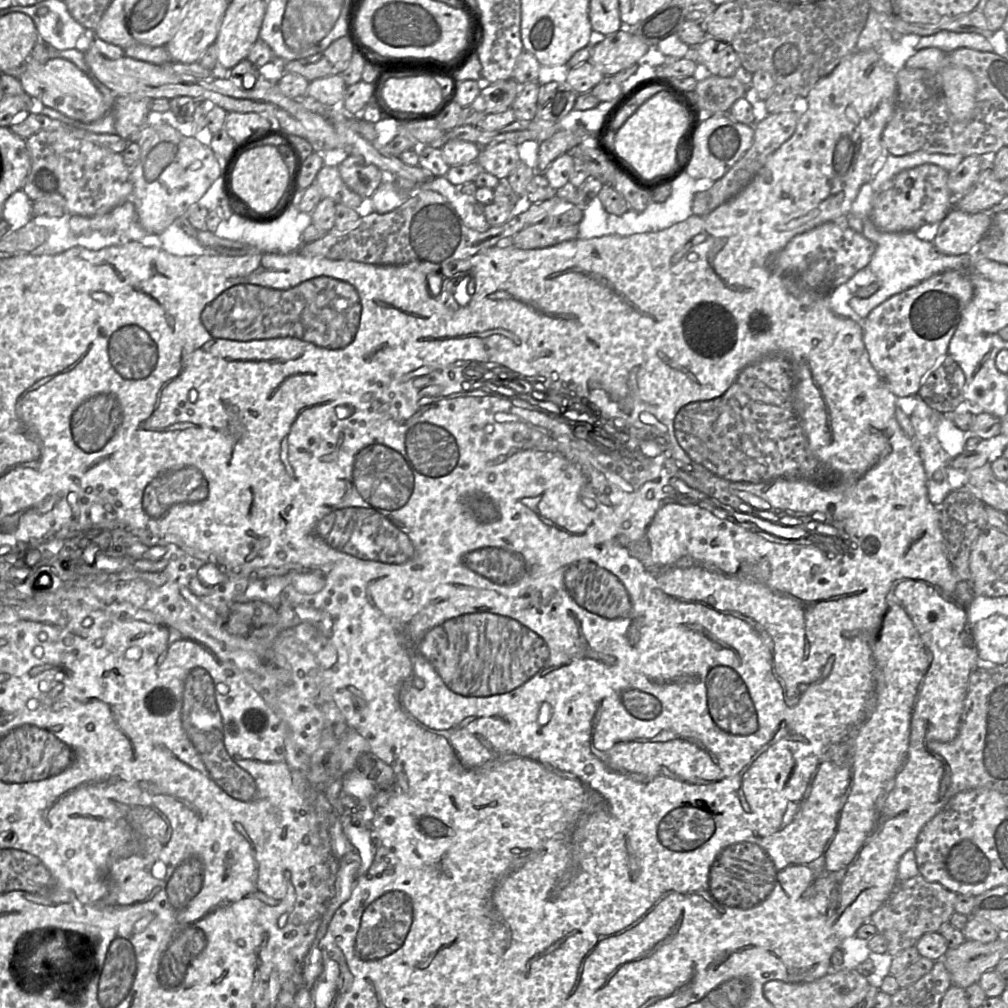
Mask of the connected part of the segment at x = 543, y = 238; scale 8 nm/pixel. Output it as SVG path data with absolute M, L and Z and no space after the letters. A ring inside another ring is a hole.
M546 223L528 226L512 237L512 244L520 249L537 249L557 245L578 238L578 224L551 227Z

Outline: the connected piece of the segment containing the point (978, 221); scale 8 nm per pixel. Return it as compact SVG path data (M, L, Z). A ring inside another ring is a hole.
M952 208L939 223L932 243L939 252L946 255L970 253L988 231L992 216L985 213L971 214Z

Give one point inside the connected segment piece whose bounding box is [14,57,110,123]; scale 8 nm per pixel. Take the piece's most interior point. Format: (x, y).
(59, 84)

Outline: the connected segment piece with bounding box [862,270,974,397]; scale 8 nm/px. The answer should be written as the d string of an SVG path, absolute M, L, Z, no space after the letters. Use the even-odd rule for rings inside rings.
M945 271L890 297L862 322L869 360L896 397L917 394L925 376L948 354L950 340L973 293L966 272Z

